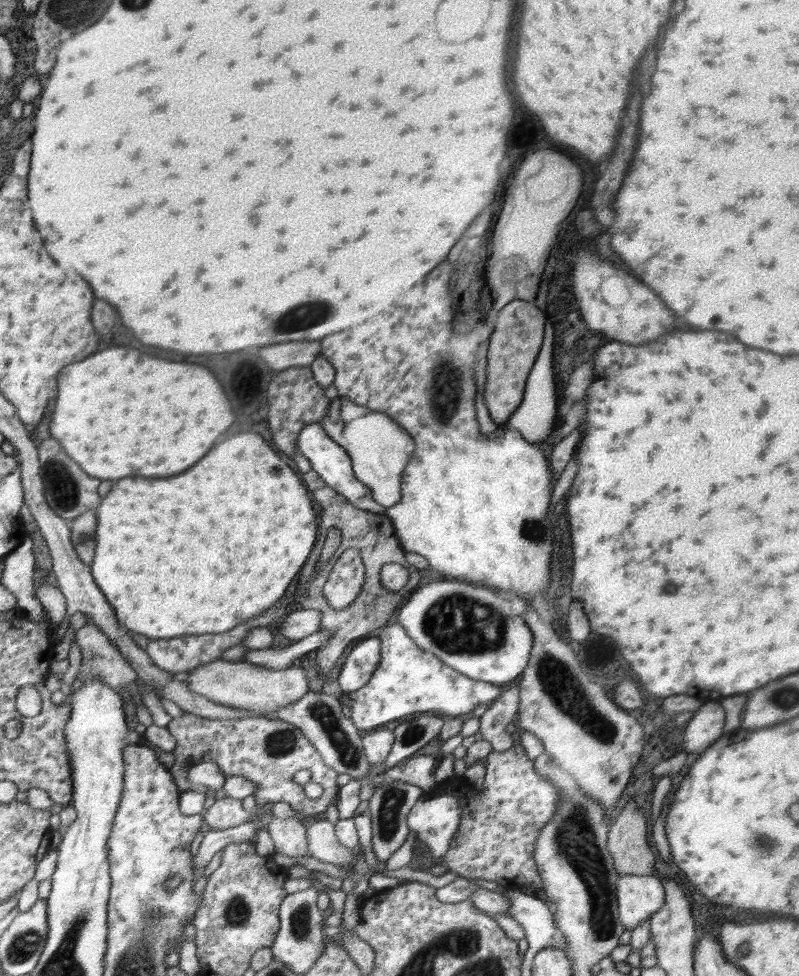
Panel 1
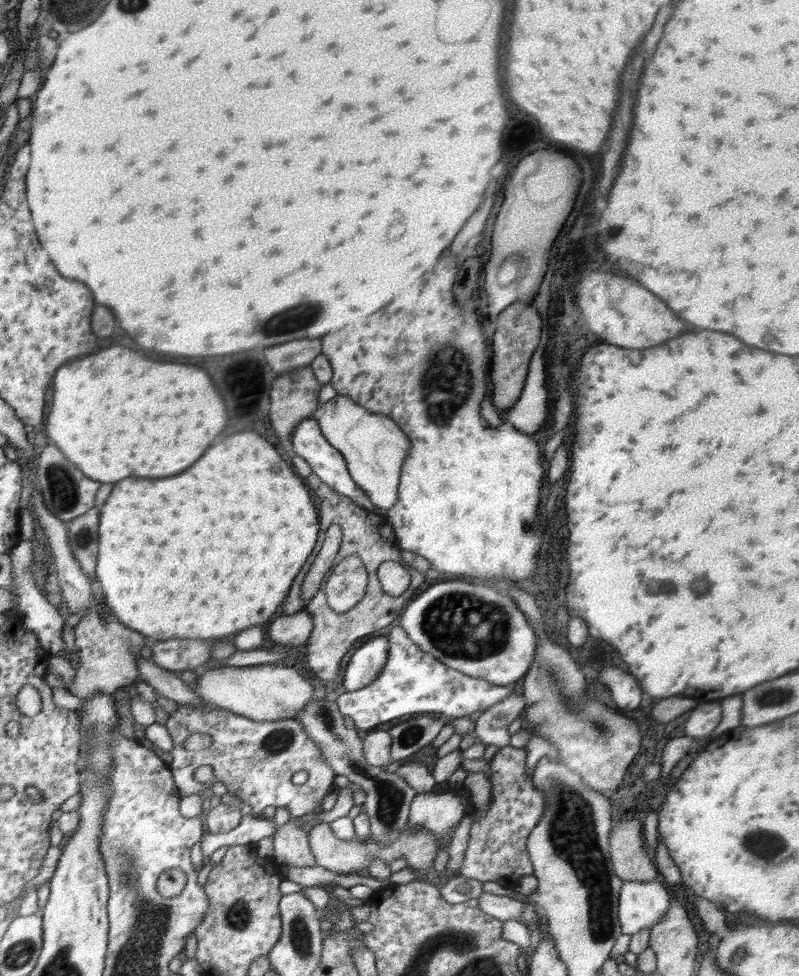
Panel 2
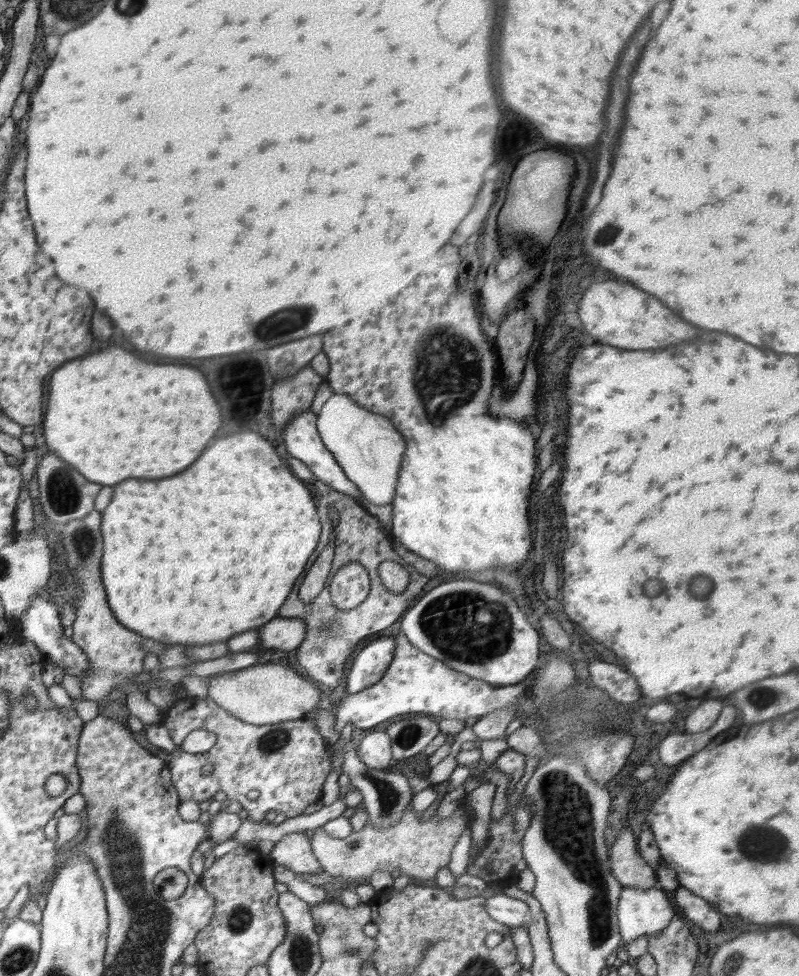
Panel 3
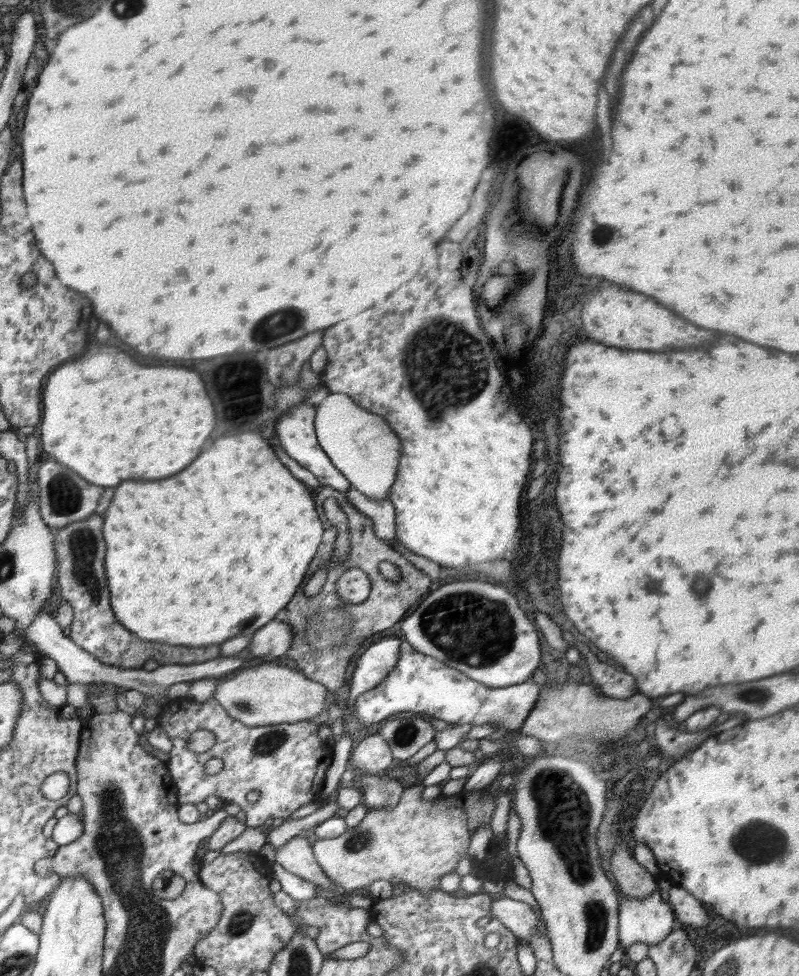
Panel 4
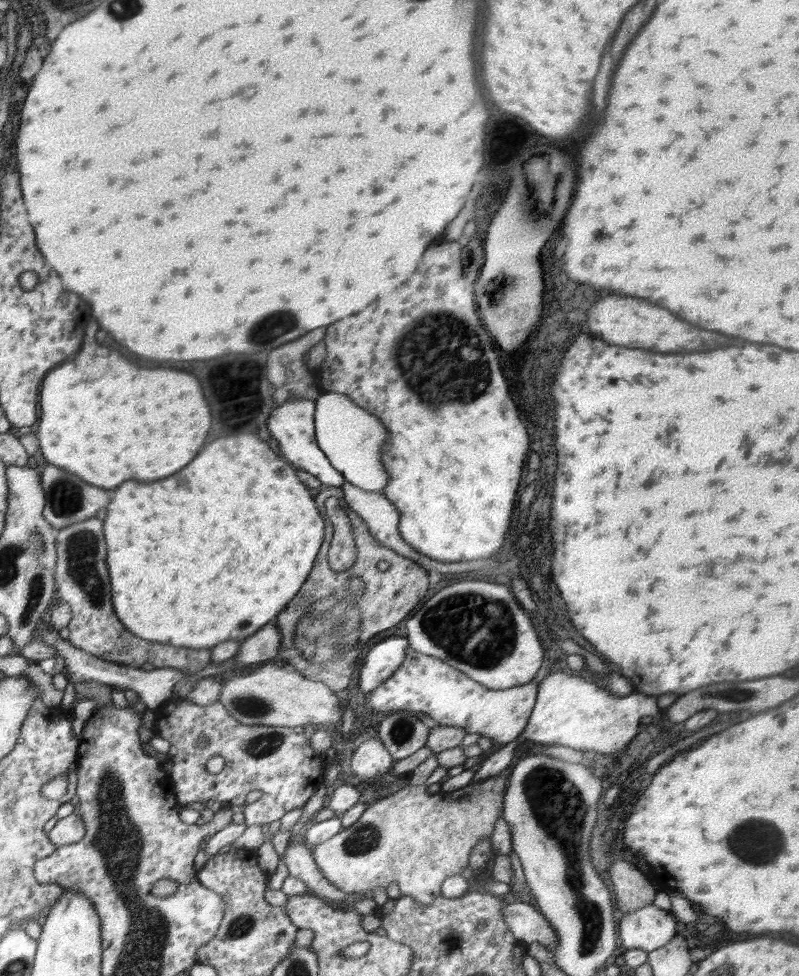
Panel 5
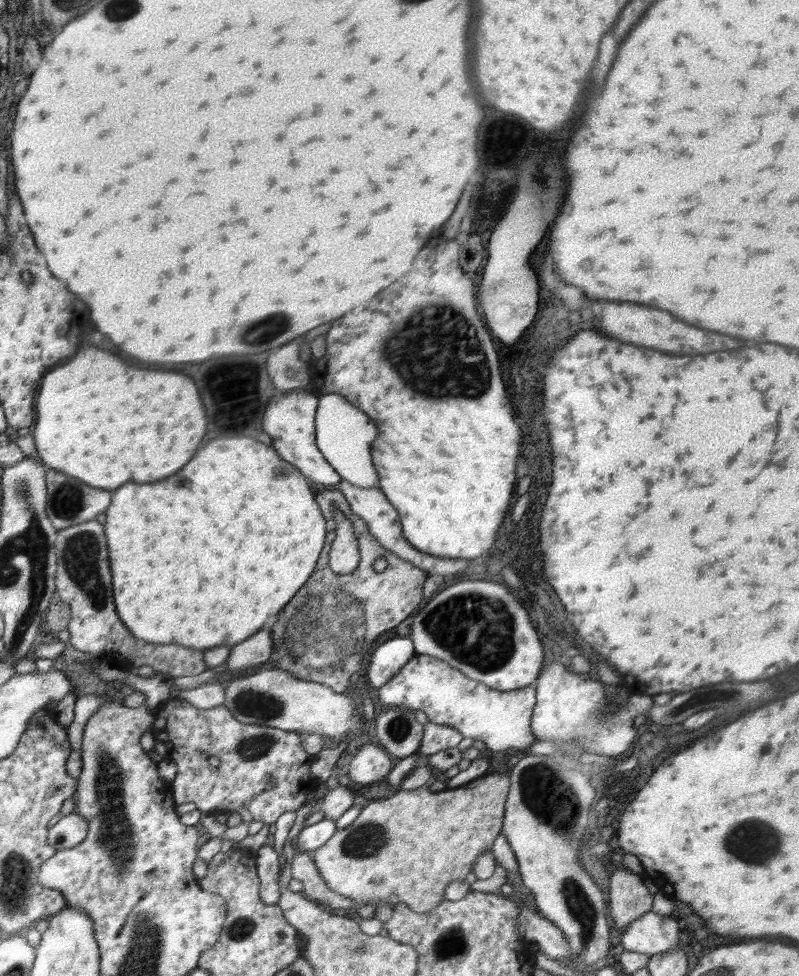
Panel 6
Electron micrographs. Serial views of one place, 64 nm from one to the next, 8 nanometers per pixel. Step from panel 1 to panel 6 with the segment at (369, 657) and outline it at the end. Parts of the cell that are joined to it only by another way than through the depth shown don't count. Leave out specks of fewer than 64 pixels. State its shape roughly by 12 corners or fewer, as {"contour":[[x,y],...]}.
{"contour":[[396,636],[370,657],[366,684],[384,686],[414,655],[411,638]]}

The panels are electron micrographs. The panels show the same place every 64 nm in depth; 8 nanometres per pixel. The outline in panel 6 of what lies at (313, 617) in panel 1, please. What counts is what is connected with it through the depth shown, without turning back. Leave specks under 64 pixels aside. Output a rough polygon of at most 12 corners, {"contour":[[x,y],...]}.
{"contour":[[268,626],[232,646],[228,670],[267,664],[272,656]]}

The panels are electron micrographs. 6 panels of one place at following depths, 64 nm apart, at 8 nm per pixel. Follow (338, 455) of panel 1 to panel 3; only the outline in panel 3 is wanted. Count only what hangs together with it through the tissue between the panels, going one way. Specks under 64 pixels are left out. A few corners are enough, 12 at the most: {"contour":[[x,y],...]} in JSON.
{"contour":[[314,412],[286,424],[288,454],[336,492],[362,500],[317,430]]}

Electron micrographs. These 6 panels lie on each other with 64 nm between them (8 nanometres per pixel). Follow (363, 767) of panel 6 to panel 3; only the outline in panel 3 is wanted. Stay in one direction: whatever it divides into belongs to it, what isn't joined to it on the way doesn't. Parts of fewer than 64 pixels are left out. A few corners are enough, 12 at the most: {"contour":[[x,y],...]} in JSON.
{"contour":[[384,730],[367,734],[358,757],[373,769],[388,769],[391,742]]}

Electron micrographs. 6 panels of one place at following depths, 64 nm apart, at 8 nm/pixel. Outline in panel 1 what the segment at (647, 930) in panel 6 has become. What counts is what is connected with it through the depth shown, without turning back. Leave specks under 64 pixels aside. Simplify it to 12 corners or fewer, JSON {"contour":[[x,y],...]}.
{"contour":[[618,874],[620,923],[633,930],[662,907],[652,875]]}

